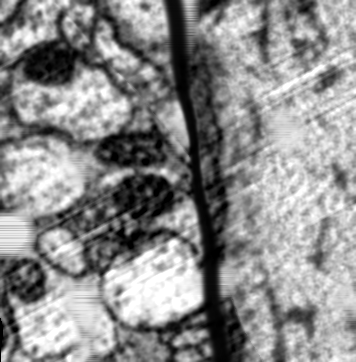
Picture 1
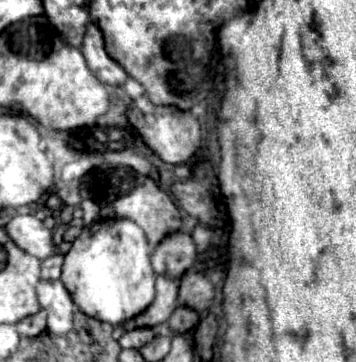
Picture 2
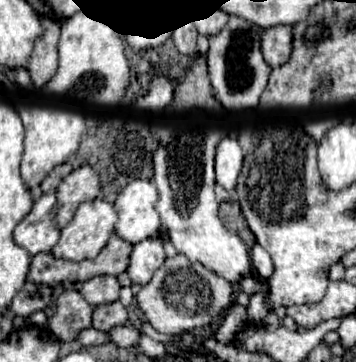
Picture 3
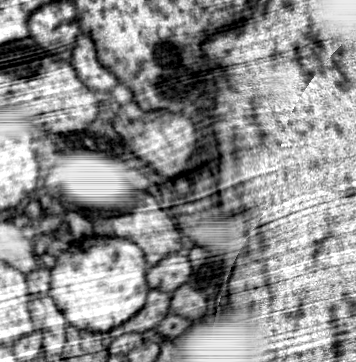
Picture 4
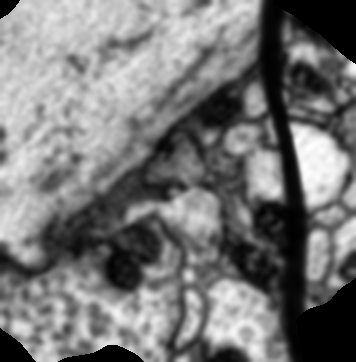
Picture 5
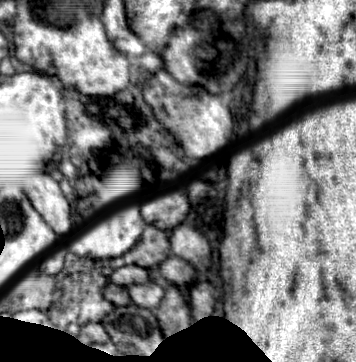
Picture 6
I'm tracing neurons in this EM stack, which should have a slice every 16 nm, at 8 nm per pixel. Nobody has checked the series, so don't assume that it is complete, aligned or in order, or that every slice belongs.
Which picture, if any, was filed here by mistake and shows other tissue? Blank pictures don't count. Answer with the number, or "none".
3

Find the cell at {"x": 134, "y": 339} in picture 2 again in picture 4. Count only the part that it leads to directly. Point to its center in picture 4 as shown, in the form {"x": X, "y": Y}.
{"x": 125, "y": 343}

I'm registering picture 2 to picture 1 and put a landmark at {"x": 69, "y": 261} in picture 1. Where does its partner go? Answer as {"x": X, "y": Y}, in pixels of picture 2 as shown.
{"x": 34, "y": 245}

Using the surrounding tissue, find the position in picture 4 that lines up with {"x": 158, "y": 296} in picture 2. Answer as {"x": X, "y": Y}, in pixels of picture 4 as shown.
{"x": 149, "y": 305}

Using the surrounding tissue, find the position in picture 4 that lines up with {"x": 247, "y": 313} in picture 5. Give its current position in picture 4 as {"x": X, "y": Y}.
{"x": 53, "y": 107}

